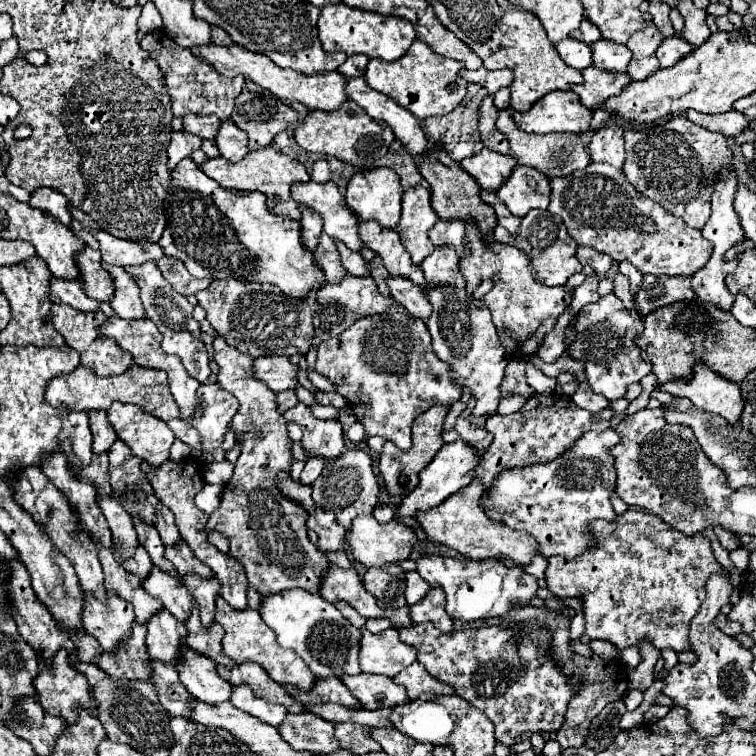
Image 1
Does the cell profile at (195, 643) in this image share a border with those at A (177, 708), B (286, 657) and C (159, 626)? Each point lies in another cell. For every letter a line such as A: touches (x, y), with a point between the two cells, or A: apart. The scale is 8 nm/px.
A: apart
B: touches (221, 642)
C: touches (186, 632)

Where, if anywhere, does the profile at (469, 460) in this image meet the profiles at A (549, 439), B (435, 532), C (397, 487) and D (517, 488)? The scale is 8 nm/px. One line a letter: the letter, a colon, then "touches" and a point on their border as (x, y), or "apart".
A: touches (476, 466)
B: touches (445, 498)
C: touches (420, 472)
D: apart

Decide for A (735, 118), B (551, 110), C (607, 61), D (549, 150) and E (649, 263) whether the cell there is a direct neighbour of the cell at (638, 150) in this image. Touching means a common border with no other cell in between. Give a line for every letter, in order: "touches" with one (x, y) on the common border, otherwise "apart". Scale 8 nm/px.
A: touches (704, 127)
B: apart
C: apart
D: apart
E: touches (657, 202)

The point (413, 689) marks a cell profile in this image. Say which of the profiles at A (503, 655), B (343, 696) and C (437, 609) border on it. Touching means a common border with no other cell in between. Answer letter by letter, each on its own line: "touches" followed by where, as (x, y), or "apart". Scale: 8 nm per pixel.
A: touches (434, 677)
B: apart
C: apart

